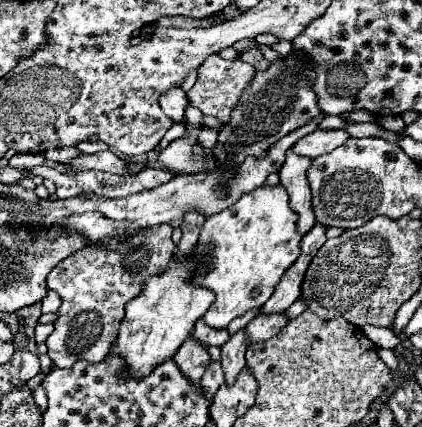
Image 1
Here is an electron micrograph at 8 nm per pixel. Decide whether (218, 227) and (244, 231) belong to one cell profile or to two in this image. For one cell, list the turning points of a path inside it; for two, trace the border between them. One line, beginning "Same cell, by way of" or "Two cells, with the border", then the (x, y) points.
Same cell, by way of (227, 237)

